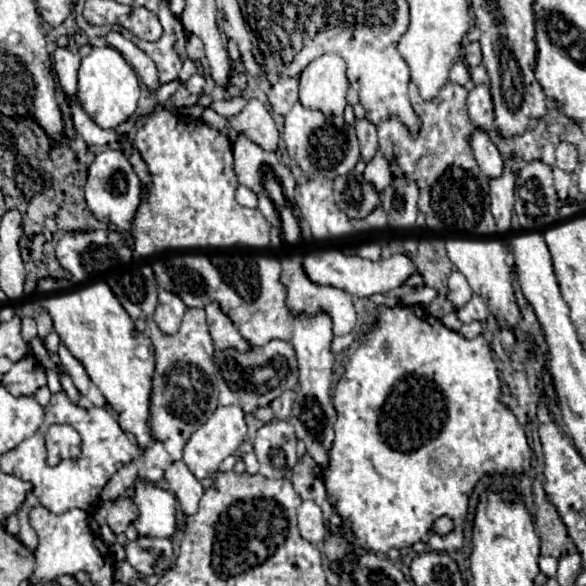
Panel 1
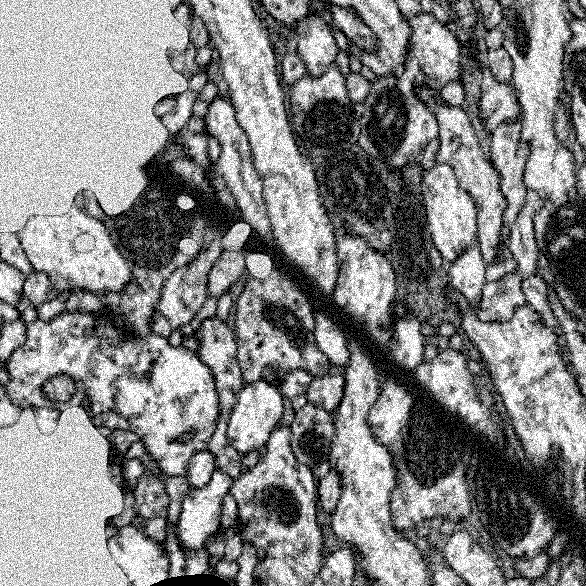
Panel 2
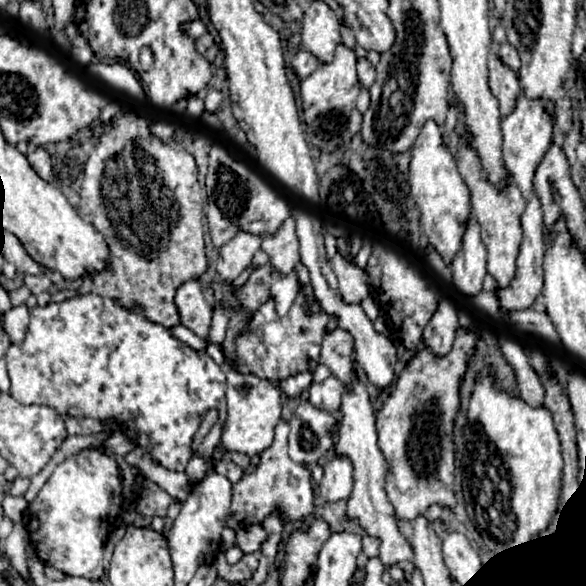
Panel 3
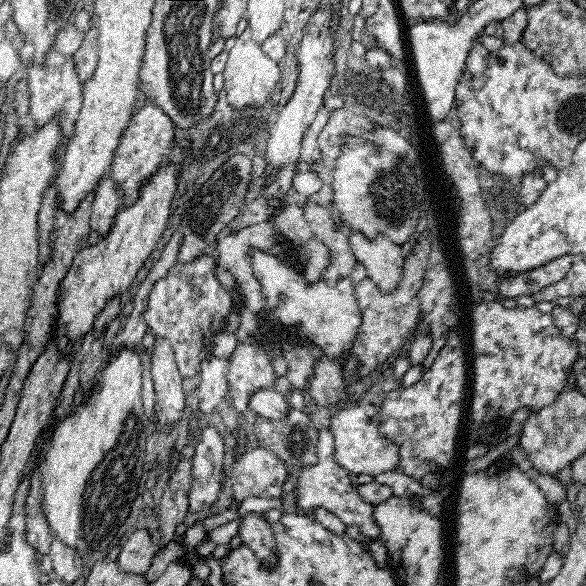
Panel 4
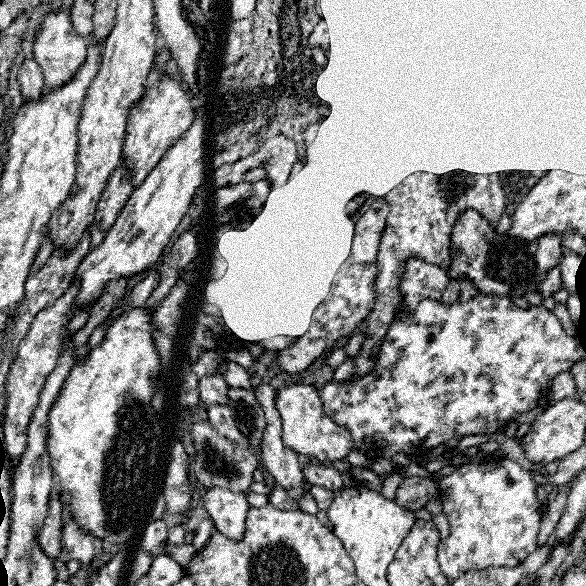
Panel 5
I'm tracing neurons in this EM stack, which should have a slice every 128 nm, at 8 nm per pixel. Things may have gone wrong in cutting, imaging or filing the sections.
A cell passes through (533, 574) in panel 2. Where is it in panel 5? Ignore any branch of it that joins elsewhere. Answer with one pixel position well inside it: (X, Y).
(81, 548)

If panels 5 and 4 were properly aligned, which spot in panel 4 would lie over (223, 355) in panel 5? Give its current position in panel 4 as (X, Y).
(274, 367)

